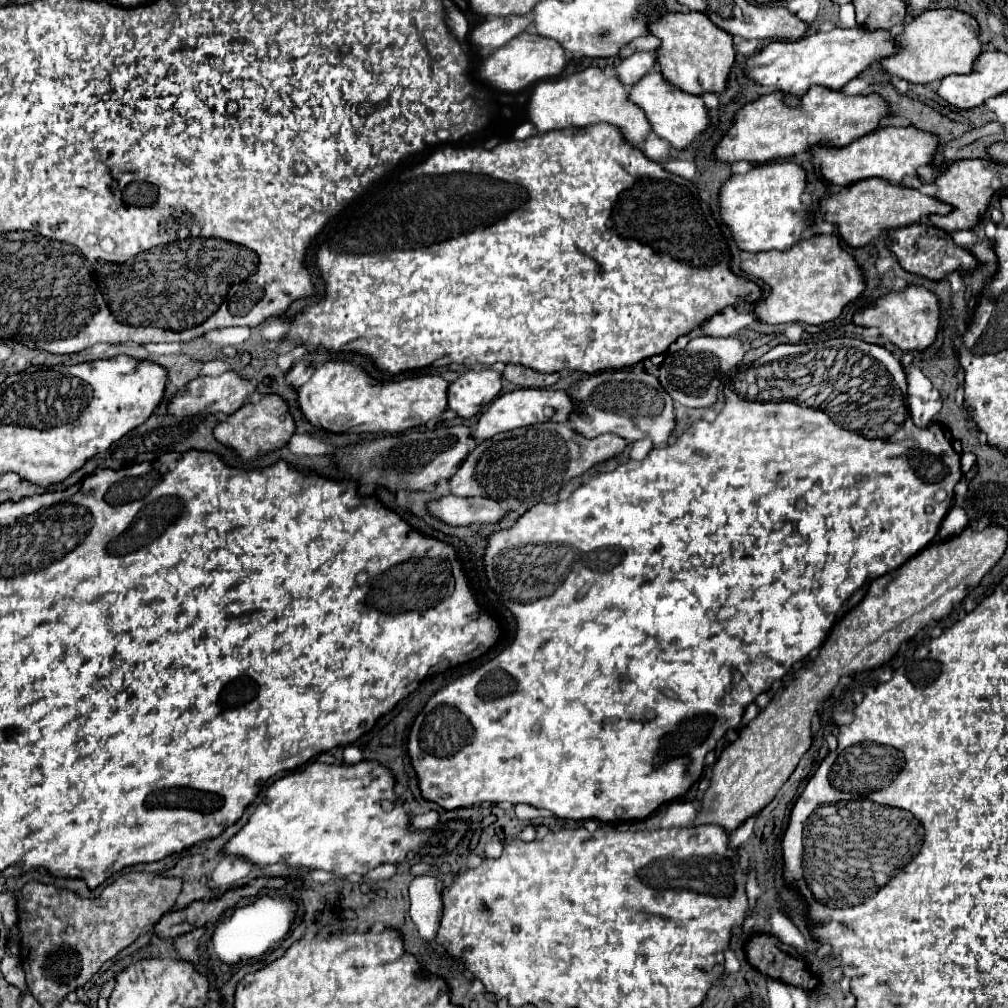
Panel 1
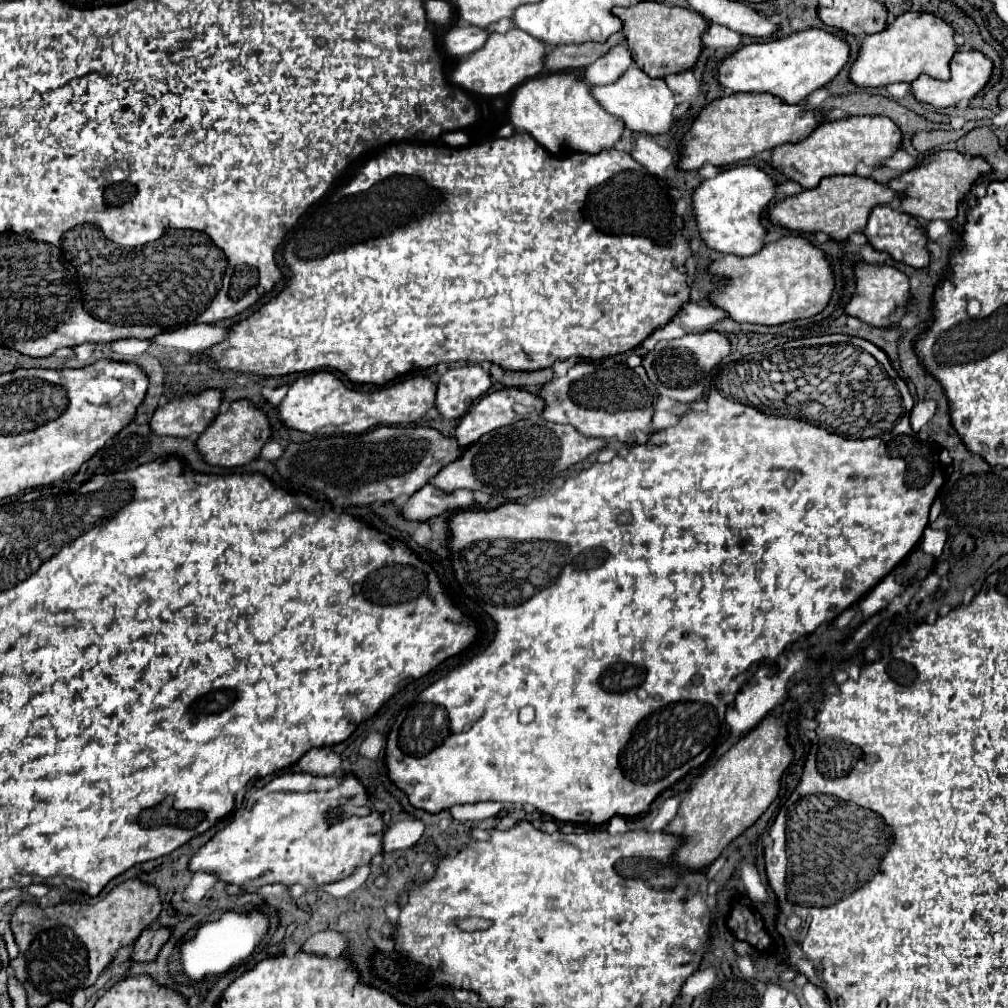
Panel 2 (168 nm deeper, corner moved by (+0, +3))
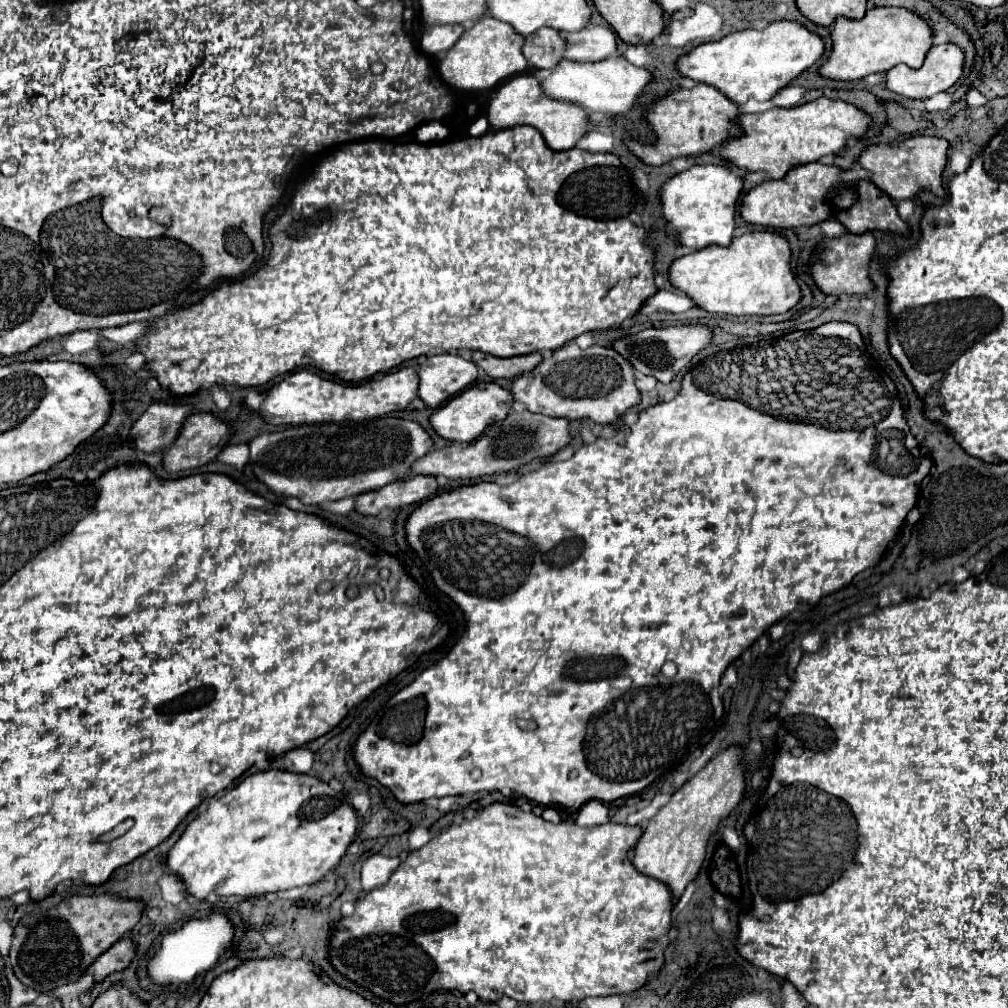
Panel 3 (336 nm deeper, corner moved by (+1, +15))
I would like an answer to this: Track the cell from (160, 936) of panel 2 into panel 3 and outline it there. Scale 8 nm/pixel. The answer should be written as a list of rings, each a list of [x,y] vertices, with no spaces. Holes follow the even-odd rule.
[[[122,938],[116,942],[110,950],[106,950],[100,958],[94,960],[94,964],[88,968],[88,972],[94,974],[94,980],[100,982],[112,972],[120,972],[126,966],[130,966],[132,958],[136,956],[136,942],[132,938]]]

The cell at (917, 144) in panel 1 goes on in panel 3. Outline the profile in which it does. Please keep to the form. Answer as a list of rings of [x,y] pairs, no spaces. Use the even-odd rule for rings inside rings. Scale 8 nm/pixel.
[[[818,98],[788,110],[774,108],[762,114],[742,114],[738,122],[744,128],[744,136],[728,140],[722,156],[750,172],[764,170],[774,180],[784,178],[792,168],[838,154],[846,148],[850,138],[860,138],[872,128],[872,116],[866,116],[866,112],[860,112],[860,108],[852,104],[828,98]]]

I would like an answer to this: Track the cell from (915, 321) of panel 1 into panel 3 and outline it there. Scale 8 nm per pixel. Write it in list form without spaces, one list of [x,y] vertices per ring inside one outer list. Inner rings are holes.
[[[872,232],[846,234],[842,238],[828,238],[828,240],[824,240],[822,248],[824,250],[822,250],[820,260],[812,264],[812,276],[824,294],[852,296],[852,294],[868,294],[868,292],[876,290],[874,282],[870,280],[870,274],[868,274],[872,256],[876,252],[876,240],[874,240]]]

